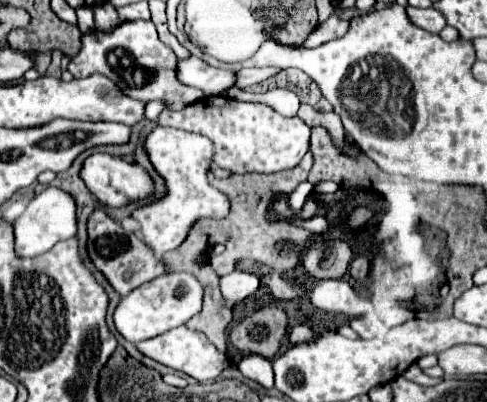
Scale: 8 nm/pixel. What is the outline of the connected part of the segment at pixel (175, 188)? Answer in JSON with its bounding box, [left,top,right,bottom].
[132,127,230,253]

